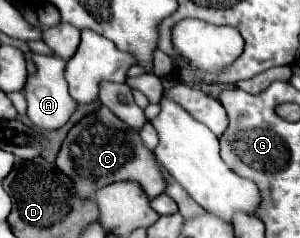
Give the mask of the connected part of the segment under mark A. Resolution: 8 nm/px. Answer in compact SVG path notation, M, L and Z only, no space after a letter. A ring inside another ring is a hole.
M34 55L32 61L36 65L36 73L28 75L26 85L24 85L24 95L28 101L28 117L34 123L34 127L42 131L60 129L78 107L78 103L70 97L68 85L64 79L66 63L60 61L60 57L46 57L46 55Z

